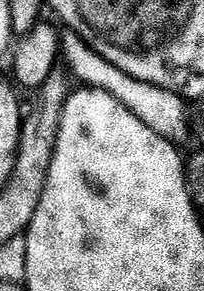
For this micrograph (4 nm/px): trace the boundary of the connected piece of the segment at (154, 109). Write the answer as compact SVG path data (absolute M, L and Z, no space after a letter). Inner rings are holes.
M76 47L72 51L64 55L67 59L71 71L89 88L97 88L99 84L105 87L105 91L129 108L136 117L140 117L140 121L144 121L144 125L152 128L157 135L162 135L171 141L179 141L186 135L186 107L179 96L171 95L170 92L163 90L161 87L152 86L138 79L134 79L118 67L112 66L102 58L100 54L92 49L87 49L82 53L81 49ZM98 81L102 83L98 83Z

